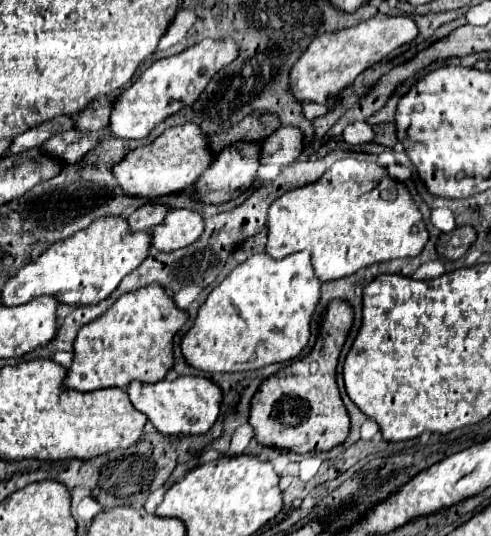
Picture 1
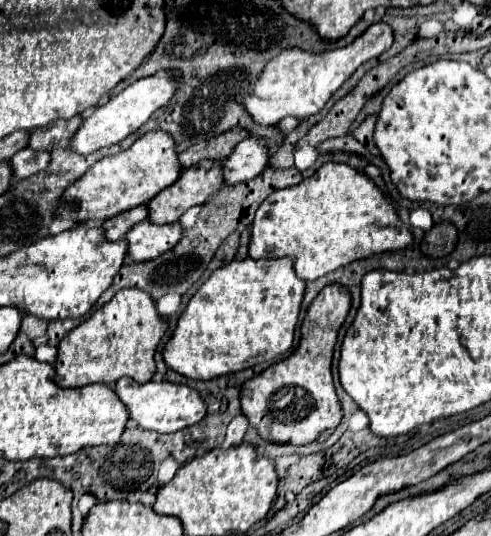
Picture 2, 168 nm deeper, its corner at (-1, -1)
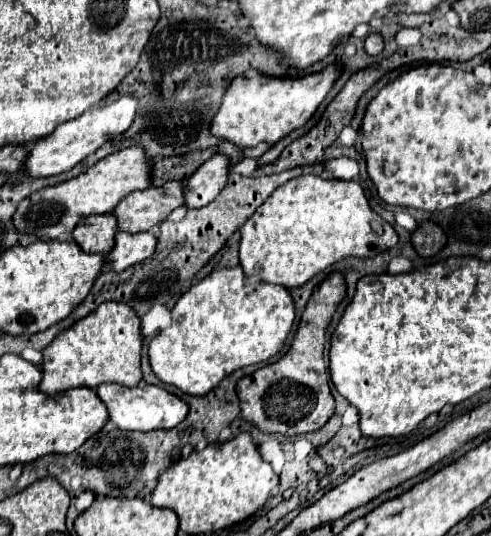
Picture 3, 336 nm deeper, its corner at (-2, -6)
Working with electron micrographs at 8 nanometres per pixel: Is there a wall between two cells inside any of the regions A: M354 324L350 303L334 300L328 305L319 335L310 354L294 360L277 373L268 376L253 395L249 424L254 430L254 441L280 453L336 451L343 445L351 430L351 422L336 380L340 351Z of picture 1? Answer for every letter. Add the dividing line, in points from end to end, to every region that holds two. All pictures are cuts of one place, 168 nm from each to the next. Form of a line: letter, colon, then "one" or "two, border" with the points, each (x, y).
A: one

